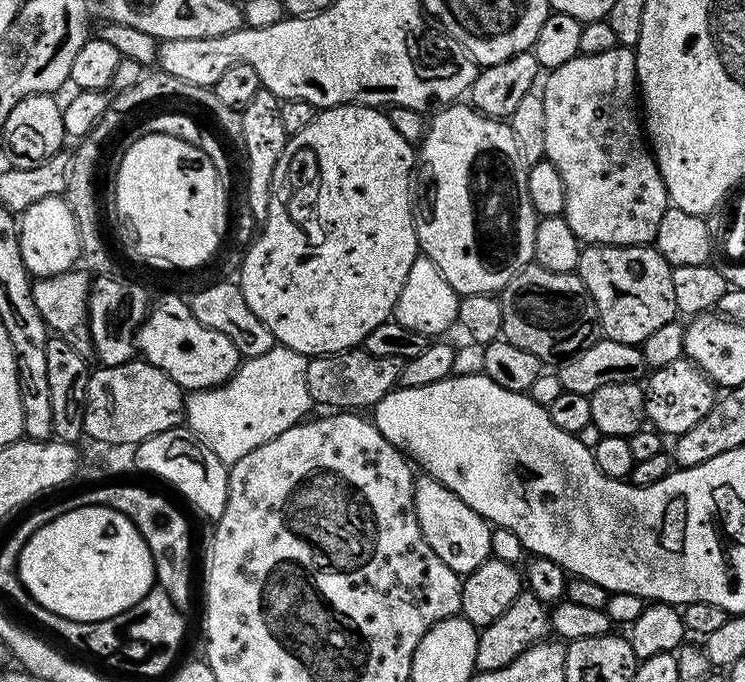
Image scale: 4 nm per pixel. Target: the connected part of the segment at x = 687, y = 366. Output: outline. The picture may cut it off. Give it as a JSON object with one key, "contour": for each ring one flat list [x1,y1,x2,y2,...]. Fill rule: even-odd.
{"contour":[[687,358,670,362,670,366,655,369,647,377,643,390,647,423,668,438,681,436,683,432,690,430,690,426,702,422,702,418,710,414,718,399,717,385,713,384,707,374]]}

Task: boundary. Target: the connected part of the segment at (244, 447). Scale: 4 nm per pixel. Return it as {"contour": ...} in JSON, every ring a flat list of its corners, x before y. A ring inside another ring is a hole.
{"contour":[[274,346,266,354,245,359,227,384,218,388,201,388,193,391,186,400,186,424,193,434,214,453,225,466,236,463,238,458,246,458,250,450,270,442,278,434,290,430,301,423,314,408,310,390,306,390,306,366,309,357,289,348]]}

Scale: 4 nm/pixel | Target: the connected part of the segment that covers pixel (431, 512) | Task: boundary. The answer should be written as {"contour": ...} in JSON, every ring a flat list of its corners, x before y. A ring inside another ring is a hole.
{"contour":[[420,474,414,480,414,510,418,518,418,526,422,530,422,538,426,538,426,546,450,566,457,576,463,578,470,575,482,562,486,562,492,556,490,538,492,537,493,525,482,519,477,512,454,490,442,486,433,476]]}

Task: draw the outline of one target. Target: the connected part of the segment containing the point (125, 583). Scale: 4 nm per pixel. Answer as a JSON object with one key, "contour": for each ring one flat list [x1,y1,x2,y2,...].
{"contour":[[81,503,80,508,69,507,58,518,42,525,28,539,20,551,18,575,33,601,48,612,69,622,111,620,128,608,133,608,147,592,152,591,156,580,156,566,142,534,128,517,111,506]]}

